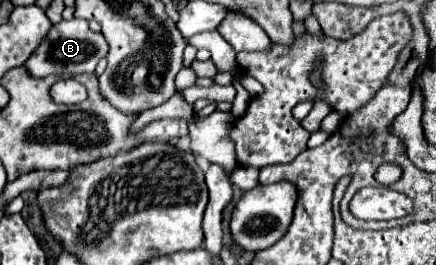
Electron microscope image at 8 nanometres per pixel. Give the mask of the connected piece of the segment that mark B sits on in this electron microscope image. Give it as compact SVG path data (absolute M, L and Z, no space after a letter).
M72 18L70 22L62 20L62 22L54 24L52 30L48 30L48 34L40 42L40 46L32 52L28 62L24 62L24 68L34 78L44 78L50 74L70 78L70 76L78 76L84 72L94 72L98 60L104 58L106 54L108 54L108 44L106 44L104 36L100 32L98 34L92 32L88 28L86 20Z

